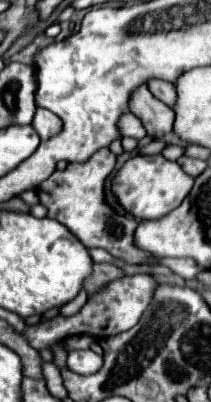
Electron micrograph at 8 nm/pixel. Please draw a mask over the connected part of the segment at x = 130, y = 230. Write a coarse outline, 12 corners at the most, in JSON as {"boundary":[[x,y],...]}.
{"boundary":[[106,147],[38,187],[48,217],[84,247],[128,265],[158,259],[134,245],[136,219],[104,201]]}

